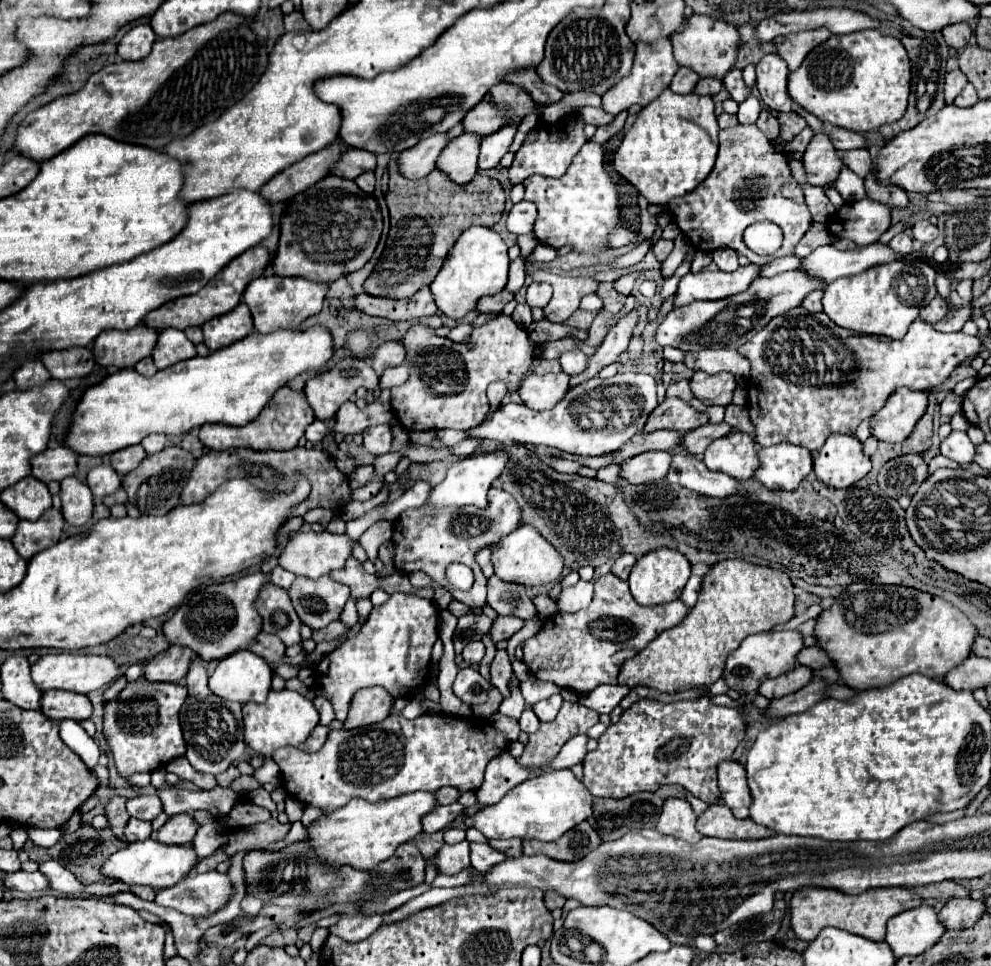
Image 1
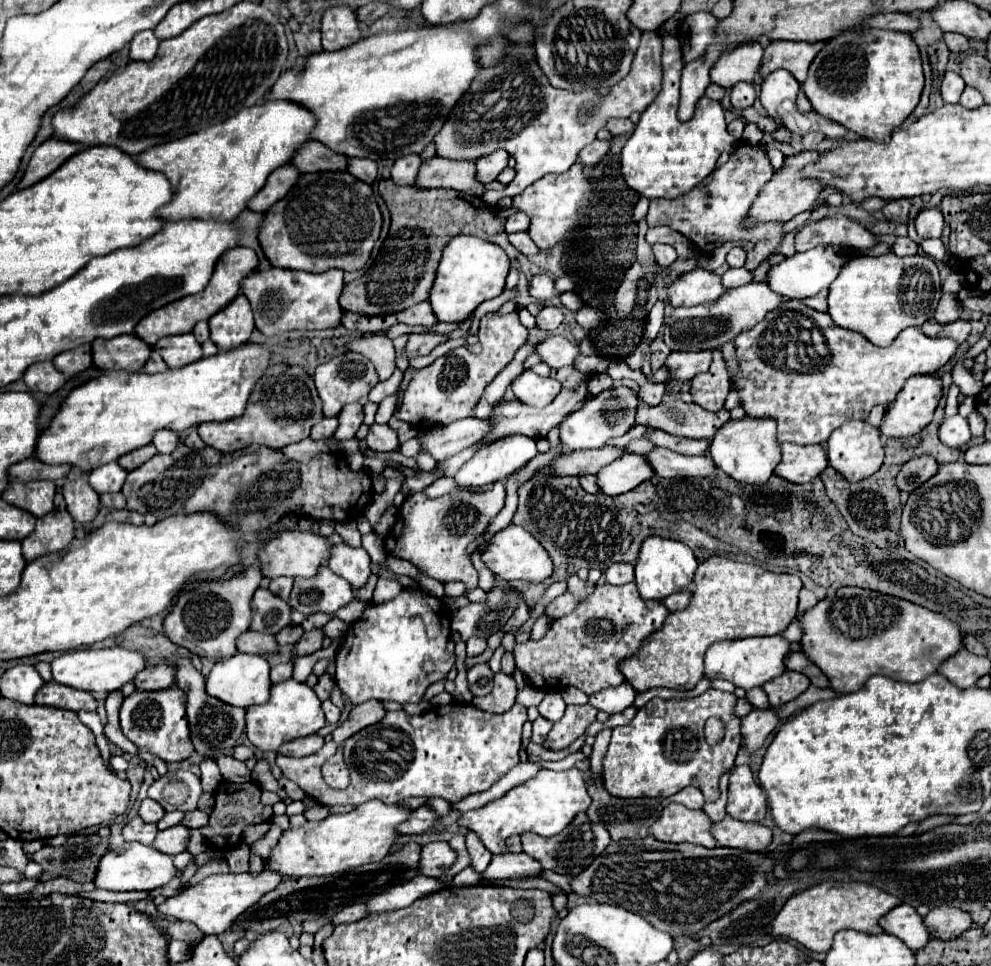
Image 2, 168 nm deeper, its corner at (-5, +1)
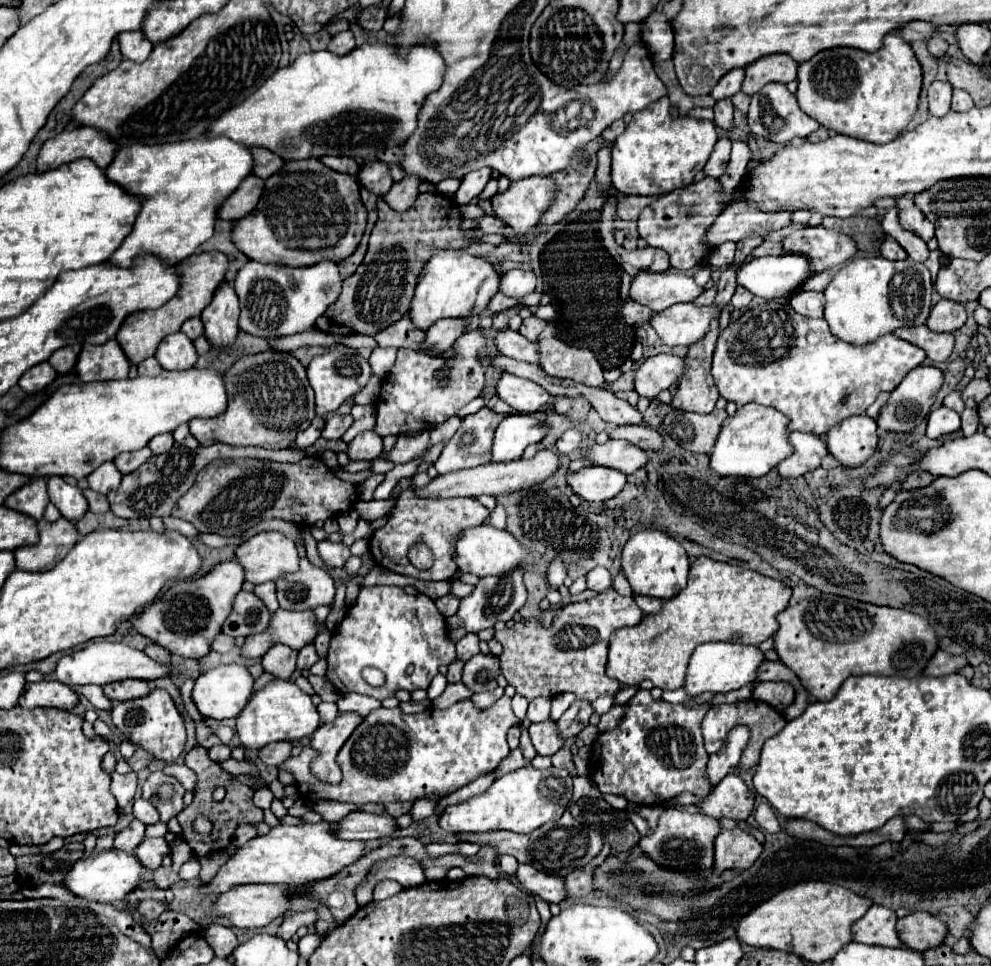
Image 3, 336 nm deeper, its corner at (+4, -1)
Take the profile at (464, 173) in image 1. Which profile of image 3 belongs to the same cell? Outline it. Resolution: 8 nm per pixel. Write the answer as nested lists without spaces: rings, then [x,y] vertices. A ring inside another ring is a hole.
[[[406,176],[402,182],[396,182],[388,194],[384,194],[384,202],[394,208],[396,212],[404,212],[406,208],[410,208],[418,196],[418,184],[422,180],[414,178],[414,176]]]

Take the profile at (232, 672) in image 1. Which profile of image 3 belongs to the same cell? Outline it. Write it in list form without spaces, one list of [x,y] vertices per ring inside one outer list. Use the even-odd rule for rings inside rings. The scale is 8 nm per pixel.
[[[220,664],[216,668],[202,672],[196,678],[194,690],[192,690],[192,700],[204,718],[214,718],[214,720],[236,718],[242,712],[242,708],[246,706],[248,698],[252,696],[252,684],[254,684],[254,678],[246,670],[246,666],[242,666],[242,664]]]

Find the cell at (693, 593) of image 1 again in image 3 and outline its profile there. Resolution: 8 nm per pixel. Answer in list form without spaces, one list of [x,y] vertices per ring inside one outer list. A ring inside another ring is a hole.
[[[634,594],[634,600],[636,600],[638,608],[640,608],[644,614],[656,614],[656,612],[660,612],[660,608],[662,608],[662,600],[658,600],[658,598]]]

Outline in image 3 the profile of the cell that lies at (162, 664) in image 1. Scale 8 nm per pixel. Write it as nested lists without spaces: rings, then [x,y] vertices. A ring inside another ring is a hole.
[[[118,680],[118,682],[110,682],[104,688],[104,694],[114,702],[124,702],[124,700],[132,700],[132,698],[142,698],[150,692],[150,686],[146,680]]]

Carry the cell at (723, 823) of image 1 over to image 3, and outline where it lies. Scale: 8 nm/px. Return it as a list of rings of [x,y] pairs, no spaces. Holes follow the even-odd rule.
[[[740,828],[722,830],[716,836],[714,848],[714,870],[718,874],[722,874],[724,870],[734,870],[740,874],[748,870],[762,854],[762,844],[754,836],[742,832]]]

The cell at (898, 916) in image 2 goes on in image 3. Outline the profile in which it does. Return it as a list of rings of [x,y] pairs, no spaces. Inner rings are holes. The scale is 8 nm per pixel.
[[[872,906],[856,924],[852,926],[852,940],[872,946],[902,948],[902,942],[896,934],[896,914],[884,906]]]

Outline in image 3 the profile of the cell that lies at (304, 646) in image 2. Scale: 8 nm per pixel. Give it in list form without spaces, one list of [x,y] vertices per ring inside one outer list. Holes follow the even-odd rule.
[[[276,644],[262,658],[264,672],[268,672],[268,674],[272,674],[276,678],[288,680],[292,676],[292,672],[296,670],[296,656],[298,656],[296,650],[286,648],[282,644]]]

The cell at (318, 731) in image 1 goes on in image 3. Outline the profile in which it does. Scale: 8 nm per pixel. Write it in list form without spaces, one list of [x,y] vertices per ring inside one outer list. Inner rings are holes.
[[[272,742],[264,748],[260,748],[258,756],[264,764],[280,766],[282,762],[286,762],[290,758],[290,750],[292,750],[292,742]]]

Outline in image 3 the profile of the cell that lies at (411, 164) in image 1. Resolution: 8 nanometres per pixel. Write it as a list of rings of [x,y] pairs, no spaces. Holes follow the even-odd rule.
[[[368,162],[364,166],[360,166],[356,180],[370,192],[384,196],[390,186],[392,186],[392,178],[390,178],[390,170],[384,162]]]

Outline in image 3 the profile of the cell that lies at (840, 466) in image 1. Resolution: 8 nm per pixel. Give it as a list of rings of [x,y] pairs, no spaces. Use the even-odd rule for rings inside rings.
[[[866,414],[842,420],[826,434],[830,454],[844,466],[850,468],[862,466],[876,450],[878,444],[876,428],[878,428],[876,420]]]

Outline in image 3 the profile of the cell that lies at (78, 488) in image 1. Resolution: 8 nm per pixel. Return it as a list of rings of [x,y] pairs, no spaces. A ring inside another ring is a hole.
[[[60,476],[48,478],[50,502],[60,510],[60,514],[72,522],[80,520],[88,510],[88,502],[78,486],[70,486]]]

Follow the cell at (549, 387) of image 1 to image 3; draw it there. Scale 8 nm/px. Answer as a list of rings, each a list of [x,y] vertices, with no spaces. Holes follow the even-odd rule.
[[[502,374],[496,382],[496,396],[522,414],[538,412],[550,398],[550,394],[536,382],[514,374]]]

